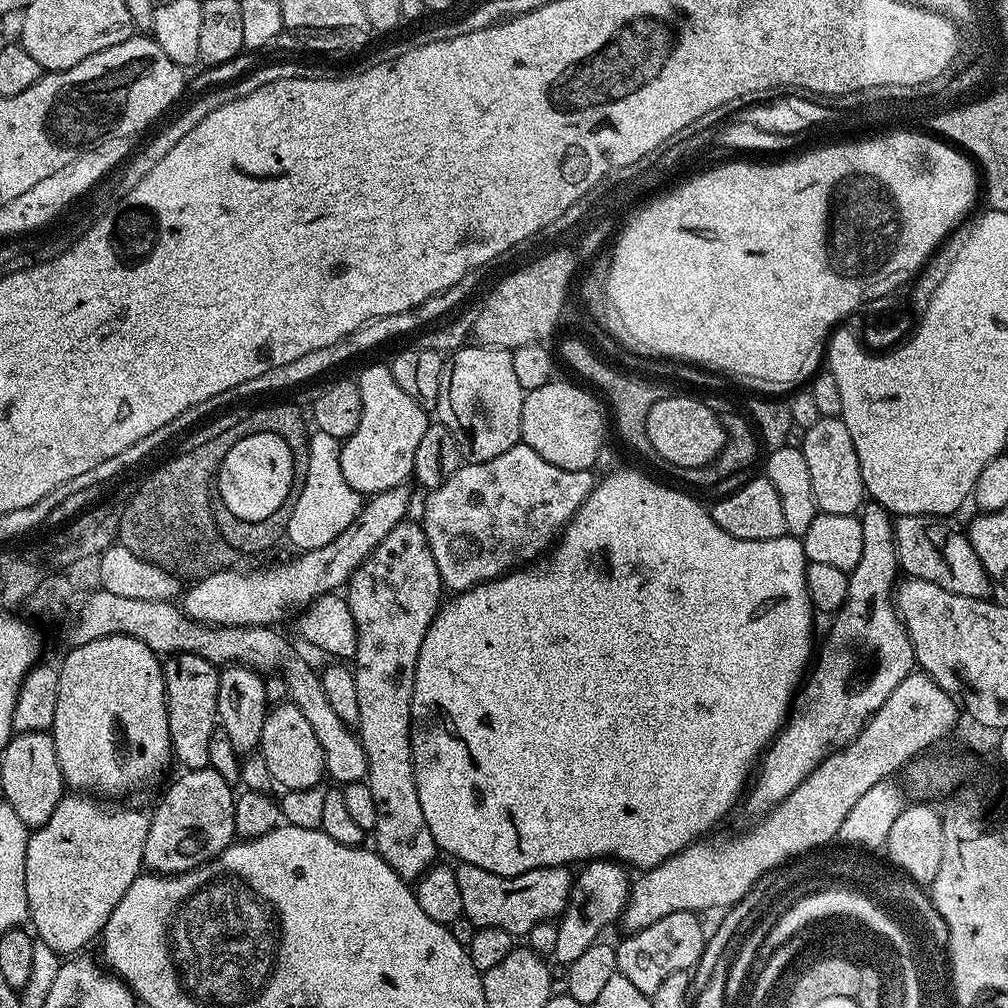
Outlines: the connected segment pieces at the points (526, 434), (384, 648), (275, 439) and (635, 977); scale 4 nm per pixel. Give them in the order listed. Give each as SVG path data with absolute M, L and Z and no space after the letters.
M553 378L546 386L538 386L538 390L524 393L520 439L526 446L530 446L530 450L542 454L546 462L562 466L562 470L595 469L600 447L604 444L605 409L599 399L596 401L591 396L593 393L587 387L579 383L567 384L560 379Z
M405 518L353 571L346 583L346 599L356 627L356 654L354 673L358 692L358 737L364 748L368 770L366 783L374 794L374 807L378 810L376 827L371 839L376 839L374 851L383 858L386 866L409 882L415 882L433 867L438 860L438 849L430 826L426 826L426 814L422 814L422 802L418 802L418 786L412 765L412 695L414 674L426 630L442 607L442 585L434 554L430 554L423 523Z
M267 431L250 434L235 443L219 470L223 473L221 484L225 501L233 513L239 512L240 516L245 517L260 517L274 513L286 501L294 462L287 442L278 434Z
M675 912L666 914L666 918L658 918L658 922L646 926L646 930L627 933L623 937L625 940L621 944L615 945L617 973L625 976L637 990L642 990L642 994L651 998L654 990L658 990L658 986L662 986L662 982L666 982L666 978L670 978L670 974L688 972L699 965L700 955L704 953L706 943L706 928L704 932L700 920L701 917L695 912Z

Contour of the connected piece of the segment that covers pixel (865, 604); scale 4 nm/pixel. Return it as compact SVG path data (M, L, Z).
M868 502L859 518L862 522L862 558L858 558L858 566L848 573L848 597L844 607L835 613L832 637L821 652L819 649L814 671L796 694L784 727L768 745L747 789L743 804L752 818L768 815L833 750L847 747L886 698L894 694L898 682L917 667L914 646L896 613L894 589L898 583L896 572L901 571L901 566L896 557L893 517L882 505Z

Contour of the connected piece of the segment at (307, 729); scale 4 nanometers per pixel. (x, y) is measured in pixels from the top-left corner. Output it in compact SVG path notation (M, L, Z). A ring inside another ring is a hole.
M291 702L275 705L269 711L262 726L260 753L266 758L266 767L270 769L273 781L281 784L284 790L306 790L325 779L324 756L322 746L318 744L313 727L306 722L298 706Z

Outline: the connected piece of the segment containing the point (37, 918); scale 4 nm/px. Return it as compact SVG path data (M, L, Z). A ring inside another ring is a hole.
M66 794L47 822L29 835L28 915L39 943L43 947L45 944L49 953L76 954L95 936L97 939L114 906L122 902L126 890L141 875L149 813L116 803L120 802L101 802L88 794Z

